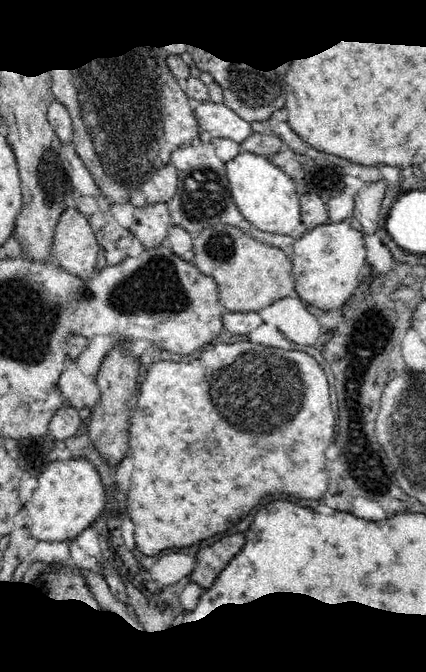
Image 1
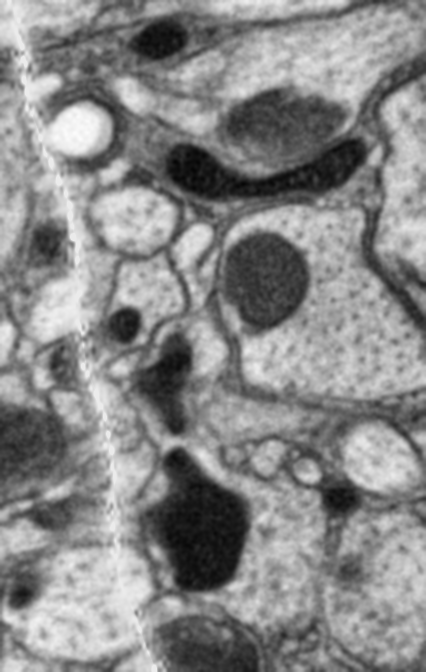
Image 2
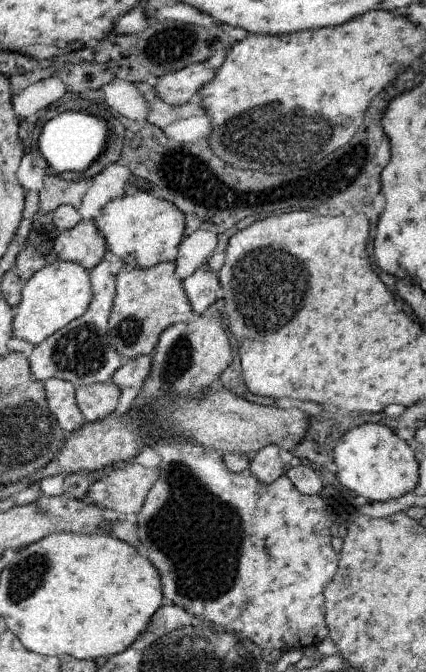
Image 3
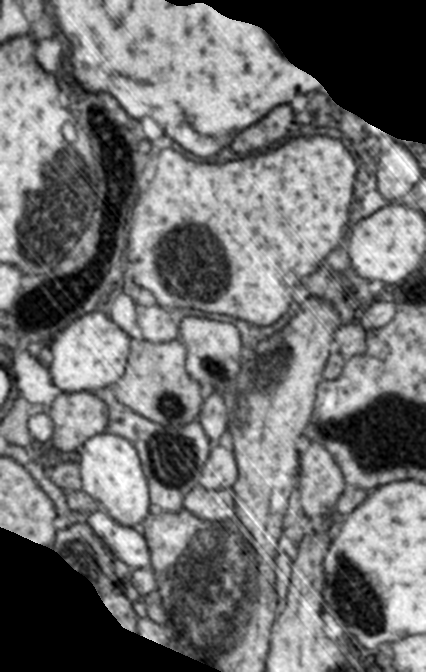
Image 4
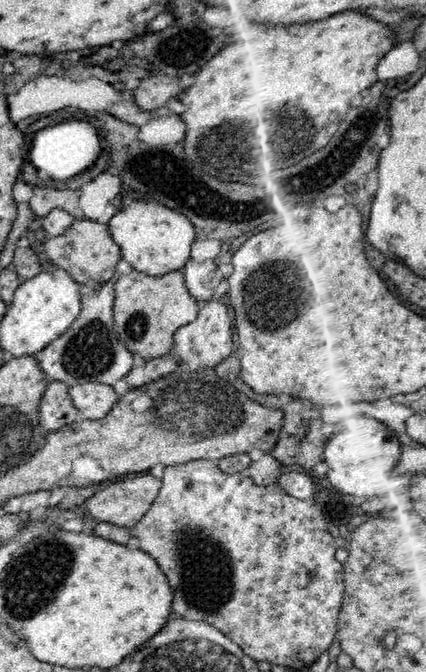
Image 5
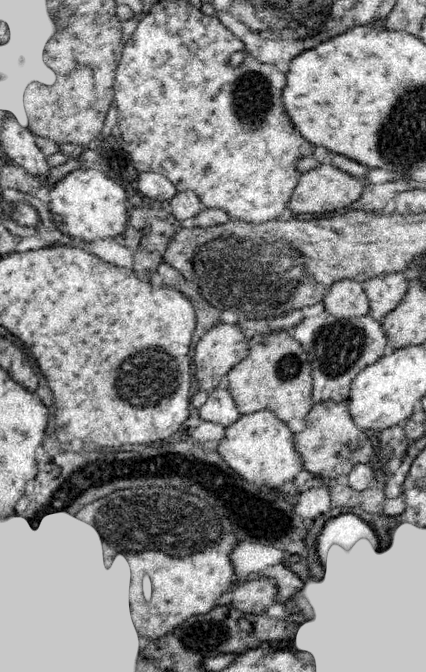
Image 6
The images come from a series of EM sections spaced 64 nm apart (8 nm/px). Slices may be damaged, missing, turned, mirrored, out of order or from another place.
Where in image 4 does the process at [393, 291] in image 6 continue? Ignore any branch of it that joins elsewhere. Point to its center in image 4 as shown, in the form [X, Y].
[218, 507]

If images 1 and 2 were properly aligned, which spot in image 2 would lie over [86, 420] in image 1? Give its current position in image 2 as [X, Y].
[303, 449]

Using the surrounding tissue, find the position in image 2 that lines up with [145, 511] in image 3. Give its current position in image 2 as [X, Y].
[142, 503]

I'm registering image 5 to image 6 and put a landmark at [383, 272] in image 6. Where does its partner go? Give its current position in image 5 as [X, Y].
[54, 427]

